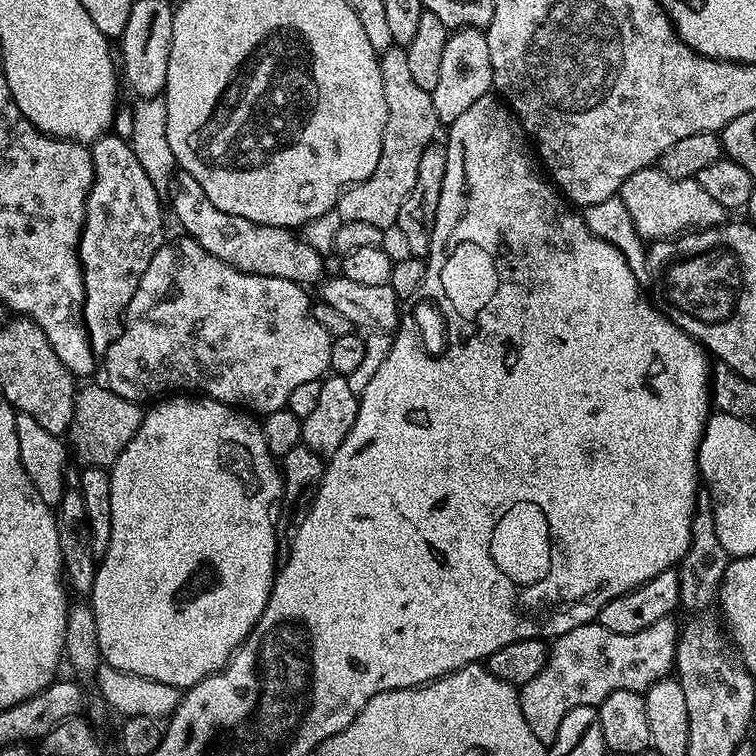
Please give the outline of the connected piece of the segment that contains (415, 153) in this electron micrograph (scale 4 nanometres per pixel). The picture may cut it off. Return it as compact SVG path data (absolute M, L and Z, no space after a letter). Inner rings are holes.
M394 46L380 56L382 90L386 90L386 130L382 130L382 154L378 158L378 166L374 166L374 174L360 184L345 188L337 200L335 211L340 213L341 221L370 222L370 226L391 229L398 218L398 210L402 210L402 202L406 202L410 190L414 190L422 150L437 139L438 121L432 94L414 83L406 62L407 53L407 47Z

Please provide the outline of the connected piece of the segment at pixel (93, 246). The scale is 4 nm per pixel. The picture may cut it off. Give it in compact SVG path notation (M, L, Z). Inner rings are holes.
M105 134L93 140L90 145L94 178L92 189L86 202L84 229L80 235L80 269L84 275L84 295L86 297L86 323L88 337L96 353L107 352L124 329L124 311L130 306L130 298L134 298L134 290L138 290L138 282L142 282L142 274L146 274L146 266L150 266L150 258L154 258L160 245L165 243L164 212L160 209L160 196L157 185L146 178L146 170L142 170L142 162L134 158L134 150L127 139Z

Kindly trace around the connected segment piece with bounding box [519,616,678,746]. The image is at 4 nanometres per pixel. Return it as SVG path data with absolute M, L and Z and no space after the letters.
M672 616L638 630L634 634L614 634L599 622L574 626L566 634L555 637L548 649L546 666L519 689L522 718L534 730L538 742L549 745L562 726L562 718L578 706L596 708L614 690L647 692L654 682L665 679L676 662L678 624Z

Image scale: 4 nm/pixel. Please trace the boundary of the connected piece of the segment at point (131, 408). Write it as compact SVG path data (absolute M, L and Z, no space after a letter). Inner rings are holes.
M92 384L89 388L81 387L76 394L76 405L72 415L70 448L81 460L81 465L89 468L111 469L112 464L122 454L122 450L134 438L138 426L144 420L141 405L134 400L127 400L114 394L111 388Z

